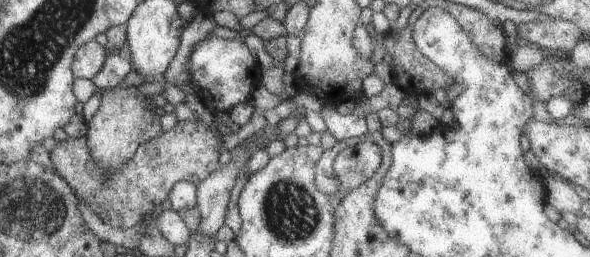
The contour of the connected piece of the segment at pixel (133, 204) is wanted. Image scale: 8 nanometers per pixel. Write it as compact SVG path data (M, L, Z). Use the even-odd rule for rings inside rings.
M255 108L250 120L238 132L224 130L221 135L198 119L178 121L170 130L162 130L156 138L141 144L121 172L113 175L108 175L95 163L85 137L68 137L65 142L57 142L50 153L51 162L55 172L71 185L78 198L86 201L91 211L105 223L131 229L143 221L158 204L169 198L171 188L178 181L198 185L206 180L219 168L218 157L222 152L238 148L243 141L263 130L268 124L266 115L265 111Z

